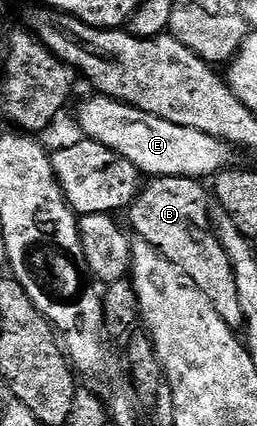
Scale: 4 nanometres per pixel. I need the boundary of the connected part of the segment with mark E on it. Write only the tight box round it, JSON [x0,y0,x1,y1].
[77,94,234,181]

